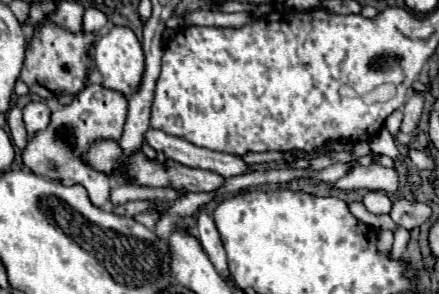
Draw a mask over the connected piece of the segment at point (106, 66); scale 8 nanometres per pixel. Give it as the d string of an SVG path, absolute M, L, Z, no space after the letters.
M124 26L110 28L94 42L94 66L102 76L102 86L124 92L124 96L128 98L140 86L140 80L144 74L144 52L142 52L140 40L130 28L124 28Z

